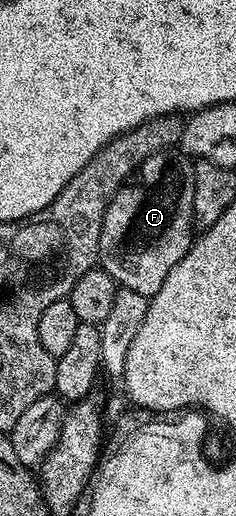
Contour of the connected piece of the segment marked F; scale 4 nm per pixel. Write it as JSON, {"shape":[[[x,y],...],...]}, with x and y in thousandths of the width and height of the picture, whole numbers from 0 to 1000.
{"shape":[[[699,291],[619,306],[619,314],[593,318],[568,347],[530,355],[525,362],[483,376],[432,430],[415,512],[470,531],[508,558],[547,558],[568,562],[568,570],[640,578],[669,562],[686,562],[703,531],[720,531],[720,523],[737,523],[737,516],[754,516],[767,500],[797,490],[822,463],[814,409],[826,351],[831,320],[818,304],[763,291]]]}

